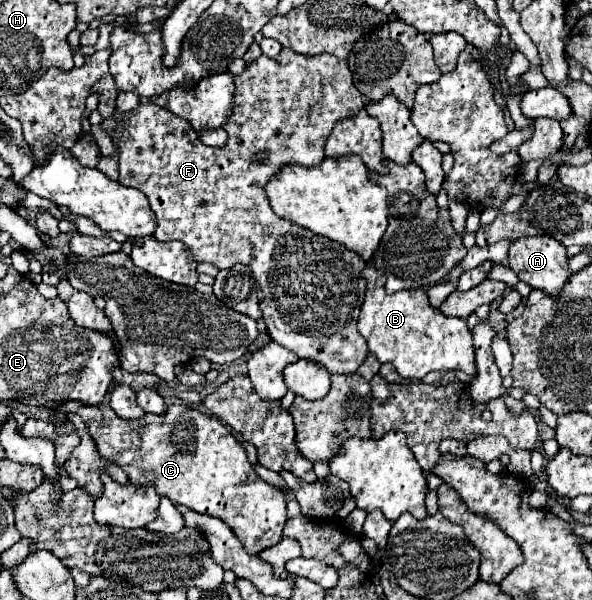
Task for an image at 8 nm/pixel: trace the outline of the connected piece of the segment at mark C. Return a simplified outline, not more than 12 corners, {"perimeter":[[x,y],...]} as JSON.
{"perimeter":[[65,402],[131,482],[221,518],[249,554],[281,540],[283,492],[217,418],[121,420]]}

